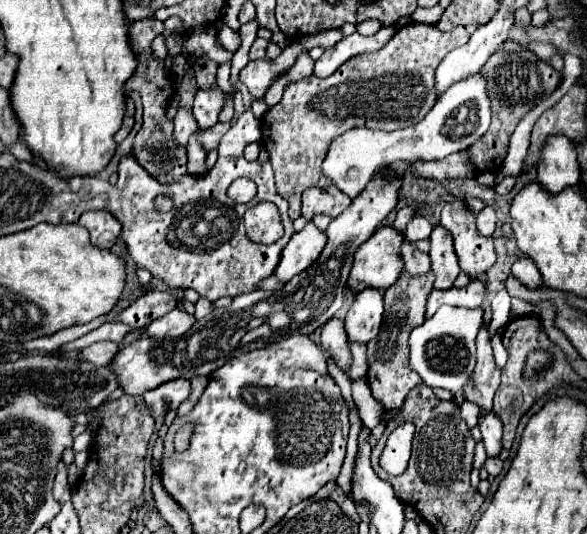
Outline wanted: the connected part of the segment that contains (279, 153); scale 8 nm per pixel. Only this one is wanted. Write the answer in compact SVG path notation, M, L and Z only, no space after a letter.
M409 23L401 27L393 39L375 53L361 53L359 57L353 57L351 61L345 61L331 77L319 79L315 75L305 77L299 83L291 83L279 105L269 109L263 115L263 145L271 155L271 165L275 171L275 185L277 193L289 201L289 219L295 221L299 217L301 209L301 195L307 187L329 187L331 181L323 175L321 163L327 155L327 149L335 137L345 133L347 129L355 127L367 127L367 129L381 129L381 131L395 131L405 129L407 125L419 123L435 105L437 93L435 93L435 69L443 61L443 57L453 51L455 47L461 47L469 41L469 33L465 27L457 27L455 31L443 33L435 25L423 25L423 23Z

